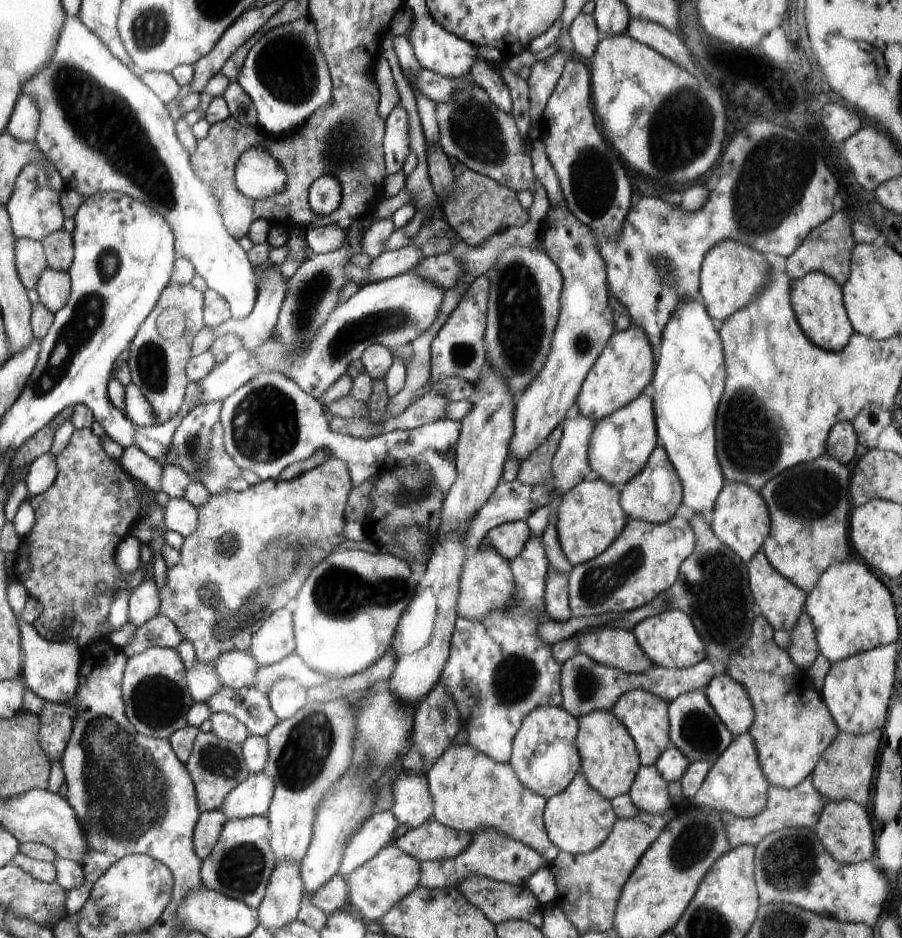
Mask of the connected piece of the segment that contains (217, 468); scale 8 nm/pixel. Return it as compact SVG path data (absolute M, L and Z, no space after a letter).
M216 422L211 428L210 460L201 469L199 481L210 495L228 490L229 481L241 477L239 466L230 458L223 445L223 426Z

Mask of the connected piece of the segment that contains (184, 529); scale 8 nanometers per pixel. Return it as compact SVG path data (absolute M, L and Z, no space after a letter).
M170 498L163 509L165 529L181 534L184 539L197 530L197 509L185 498Z

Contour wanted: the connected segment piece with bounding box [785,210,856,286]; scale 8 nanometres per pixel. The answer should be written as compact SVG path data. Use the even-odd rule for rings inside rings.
M836 210L827 221L811 230L802 244L786 259L785 273L790 282L802 279L808 273L822 272L842 286L849 279L851 254L856 245L851 224L852 221L843 210Z

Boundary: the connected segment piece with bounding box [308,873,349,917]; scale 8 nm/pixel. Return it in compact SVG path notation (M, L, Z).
M337 873L316 894L308 897L318 910L324 912L327 917L332 916L334 912L341 911L349 901L346 878Z

